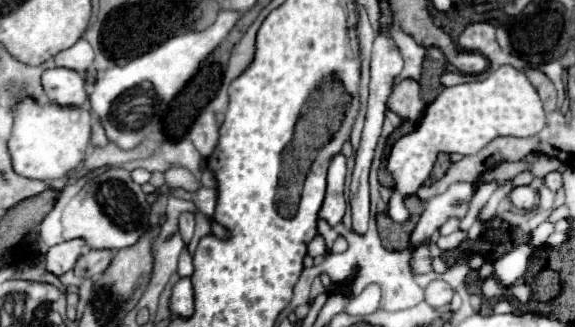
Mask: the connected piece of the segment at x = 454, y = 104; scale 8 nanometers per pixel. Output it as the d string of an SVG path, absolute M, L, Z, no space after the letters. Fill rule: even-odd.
M501 66L481 82L443 88L439 96L427 104L415 130L401 136L391 148L387 168L395 186L389 198L389 218L393 222L407 222L409 212L405 208L405 198L413 196L425 184L441 152L477 154L499 136L535 136L543 126L543 102L527 76L513 66Z

